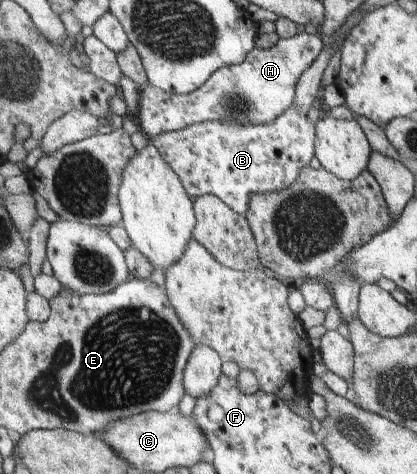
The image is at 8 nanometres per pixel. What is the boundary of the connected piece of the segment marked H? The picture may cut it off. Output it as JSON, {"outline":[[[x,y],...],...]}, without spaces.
{"outline":[[[303,32],[293,38],[281,38],[269,49],[255,47],[243,64],[220,68],[201,88],[189,94],[174,95],[147,84],[141,88],[136,121],[150,140],[163,132],[182,131],[202,122],[271,124],[291,108],[299,79],[318,59],[323,48],[320,33]]]}

